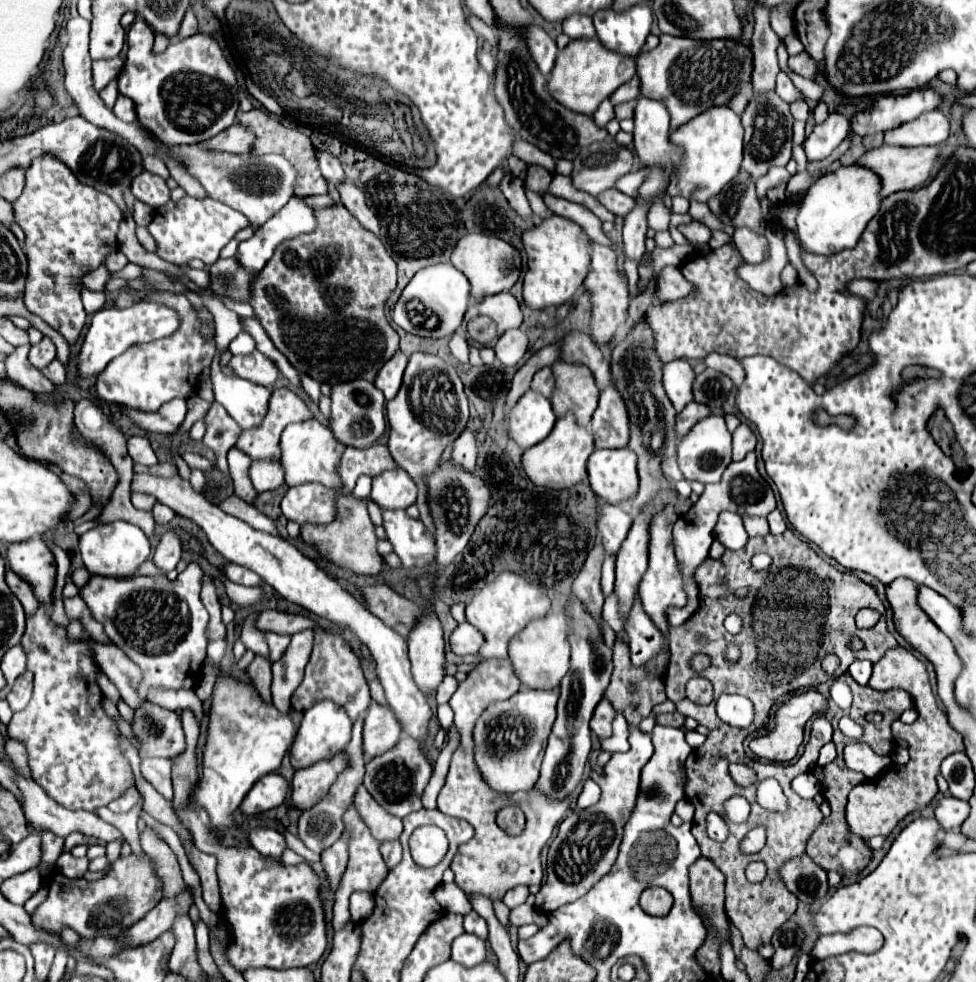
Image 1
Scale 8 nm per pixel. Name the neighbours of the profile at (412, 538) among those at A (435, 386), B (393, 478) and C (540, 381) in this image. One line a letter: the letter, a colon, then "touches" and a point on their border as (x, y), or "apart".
A: touches (425, 529)
B: touches (393, 509)
C: apart

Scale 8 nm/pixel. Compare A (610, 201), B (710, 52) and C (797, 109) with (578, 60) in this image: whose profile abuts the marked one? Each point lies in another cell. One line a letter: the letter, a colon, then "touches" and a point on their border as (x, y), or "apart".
A: apart
B: touches (635, 66)
C: apart

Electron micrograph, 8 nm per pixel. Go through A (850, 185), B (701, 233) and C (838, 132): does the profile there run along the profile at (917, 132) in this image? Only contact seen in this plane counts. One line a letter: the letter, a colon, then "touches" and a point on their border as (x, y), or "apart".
A: apart
B: apart
C: apart

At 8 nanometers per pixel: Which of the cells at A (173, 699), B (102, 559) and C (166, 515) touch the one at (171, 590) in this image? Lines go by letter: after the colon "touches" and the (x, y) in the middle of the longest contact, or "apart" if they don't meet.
A: touches (166, 689)
B: touches (113, 576)
C: apart

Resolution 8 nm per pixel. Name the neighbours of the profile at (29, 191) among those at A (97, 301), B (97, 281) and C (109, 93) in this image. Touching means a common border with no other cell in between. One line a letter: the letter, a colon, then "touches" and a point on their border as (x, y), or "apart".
A: touches (82, 303)
B: touches (83, 275)
C: apart

